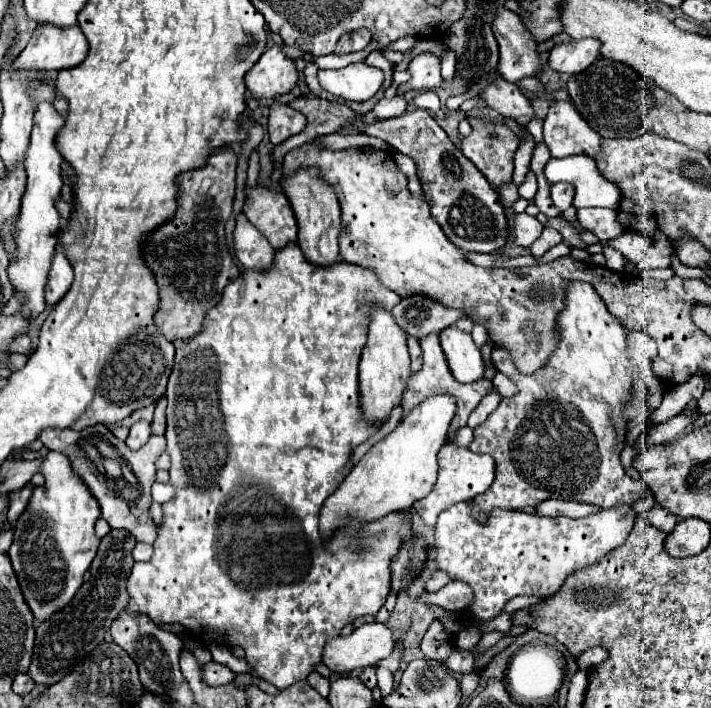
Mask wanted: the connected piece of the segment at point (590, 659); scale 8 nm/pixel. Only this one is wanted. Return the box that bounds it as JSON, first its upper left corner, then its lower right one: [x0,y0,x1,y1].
[577,647,607,671]

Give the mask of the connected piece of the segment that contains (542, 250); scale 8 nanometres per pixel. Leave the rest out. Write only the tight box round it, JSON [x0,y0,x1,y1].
[529,227,563,257]

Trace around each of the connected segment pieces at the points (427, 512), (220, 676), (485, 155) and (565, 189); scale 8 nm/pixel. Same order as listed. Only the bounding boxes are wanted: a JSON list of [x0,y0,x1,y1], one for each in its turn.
[[413,443,495,525],[201,661,235,687],[461,117,519,187],[551,182,575,213]]

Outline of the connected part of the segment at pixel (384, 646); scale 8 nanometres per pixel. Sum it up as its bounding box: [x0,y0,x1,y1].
[323,623,395,675]

